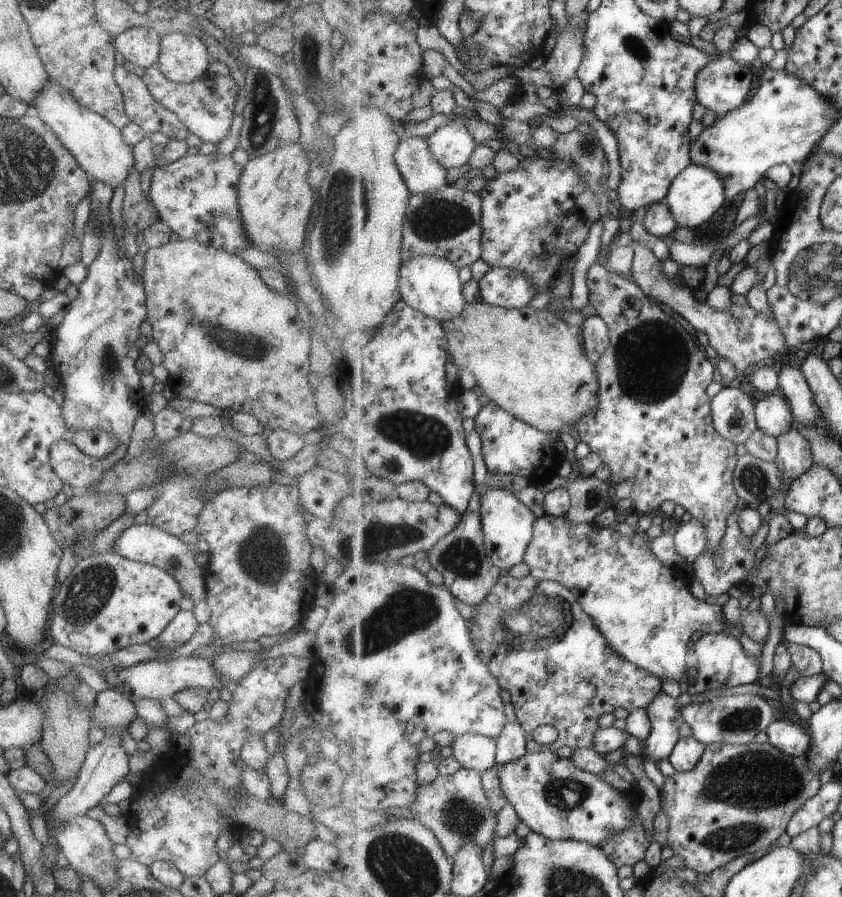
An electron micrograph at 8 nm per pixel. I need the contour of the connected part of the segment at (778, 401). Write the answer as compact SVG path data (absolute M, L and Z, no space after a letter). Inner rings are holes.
M769 394L757 402L759 427L776 438L793 429L794 416L792 403L785 394Z

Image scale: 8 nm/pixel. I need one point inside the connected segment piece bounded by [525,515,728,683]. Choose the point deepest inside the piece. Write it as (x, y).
(635, 598)

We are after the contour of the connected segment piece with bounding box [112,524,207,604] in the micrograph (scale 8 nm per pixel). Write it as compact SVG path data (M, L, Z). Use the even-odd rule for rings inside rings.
M133 524L130 528L124 530L121 536L116 538L112 551L128 560L151 564L152 566L161 568L176 579L183 594L190 596L194 604L205 600L207 595L207 586L205 583L206 569L198 566L198 563L194 560L192 549L184 543L181 537L174 536L170 532L158 528L158 526Z

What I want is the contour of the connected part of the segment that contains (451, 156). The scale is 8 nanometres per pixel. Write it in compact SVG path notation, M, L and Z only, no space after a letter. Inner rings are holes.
M466 113L456 115L454 122L442 126L429 138L434 156L448 170L470 163L470 158L479 145L468 128L472 116L466 115Z

